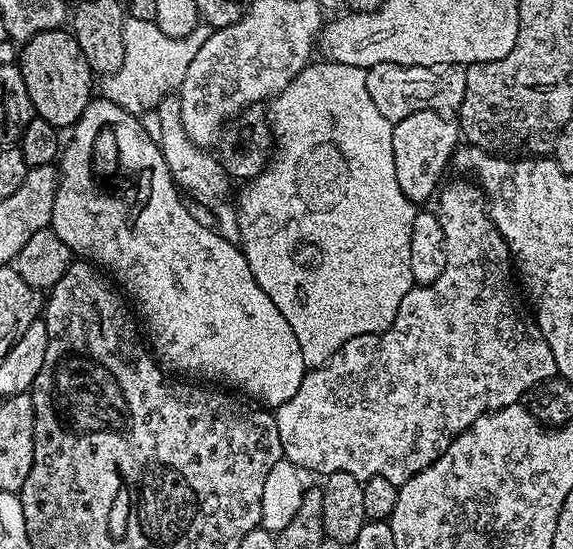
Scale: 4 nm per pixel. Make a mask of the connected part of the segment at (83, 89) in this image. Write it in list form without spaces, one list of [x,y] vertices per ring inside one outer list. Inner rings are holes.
[[[61,28],[43,30],[24,41],[22,48],[25,49],[21,52],[19,63],[23,82],[27,82],[27,90],[31,94],[34,113],[51,122],[51,126],[58,130],[76,124],[89,105],[89,83],[95,80],[95,73],[89,68],[87,58],[83,56],[72,31]]]

